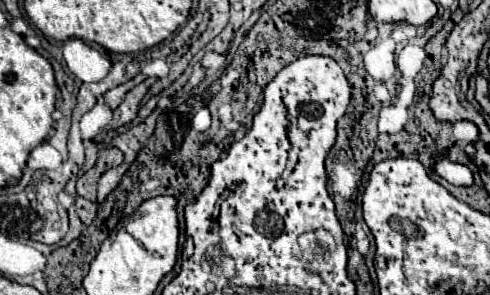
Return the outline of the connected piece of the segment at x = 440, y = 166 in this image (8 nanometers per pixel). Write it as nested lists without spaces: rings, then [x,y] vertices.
[[[447,154],[435,156],[433,170],[453,186],[473,186],[473,172],[465,164],[449,160]]]

